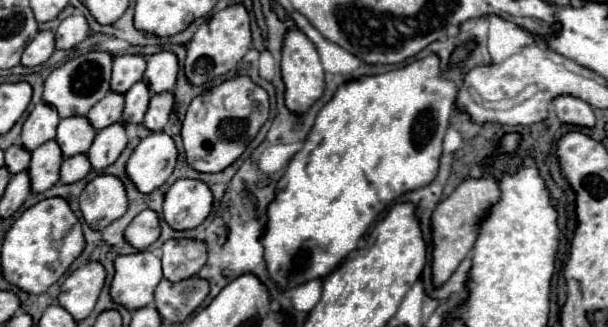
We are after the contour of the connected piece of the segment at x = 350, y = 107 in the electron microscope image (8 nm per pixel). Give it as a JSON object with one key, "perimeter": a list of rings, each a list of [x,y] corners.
{"perimeter":[[[432,53],[412,65],[406,65],[402,69],[394,69],[382,75],[372,75],[372,77],[360,77],[354,81],[348,81],[344,85],[338,87],[338,91],[334,93],[332,101],[326,103],[316,117],[316,123],[308,135],[308,139],[304,141],[304,147],[290,159],[286,173],[282,175],[282,179],[276,185],[276,197],[274,201],[268,205],[268,223],[264,227],[264,239],[260,239],[260,243],[264,243],[264,261],[268,267],[268,275],[270,279],[278,285],[280,291],[288,291],[294,289],[298,285],[304,285],[308,281],[314,279],[322,279],[326,275],[330,275],[342,261],[344,257],[348,257],[348,253],[352,253],[358,247],[360,237],[366,233],[366,229],[370,227],[370,223],[398,197],[402,197],[408,191],[426,187],[434,181],[436,173],[438,173],[438,161],[442,155],[442,139],[444,133],[448,129],[448,117],[454,109],[454,101],[456,101],[456,93],[458,93],[458,85],[452,79],[444,79],[442,77],[442,69],[440,69],[440,61],[438,57]]]}

